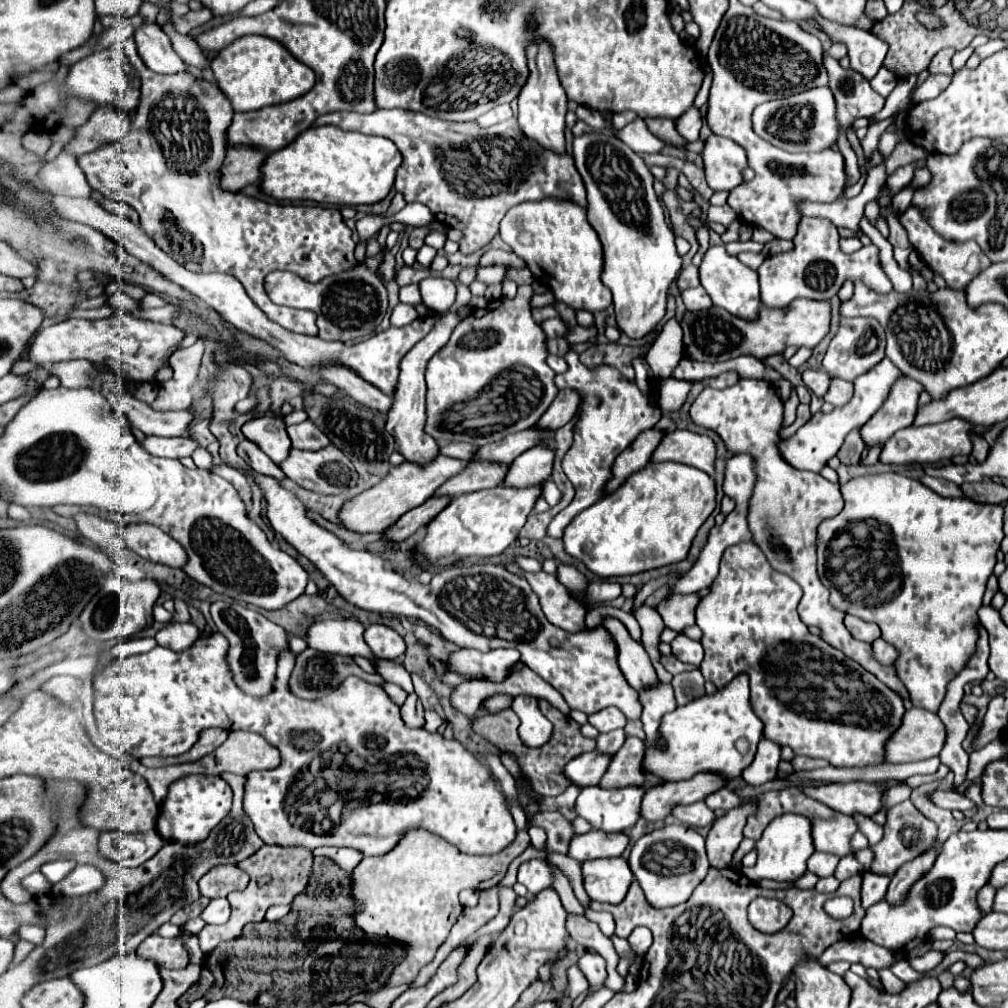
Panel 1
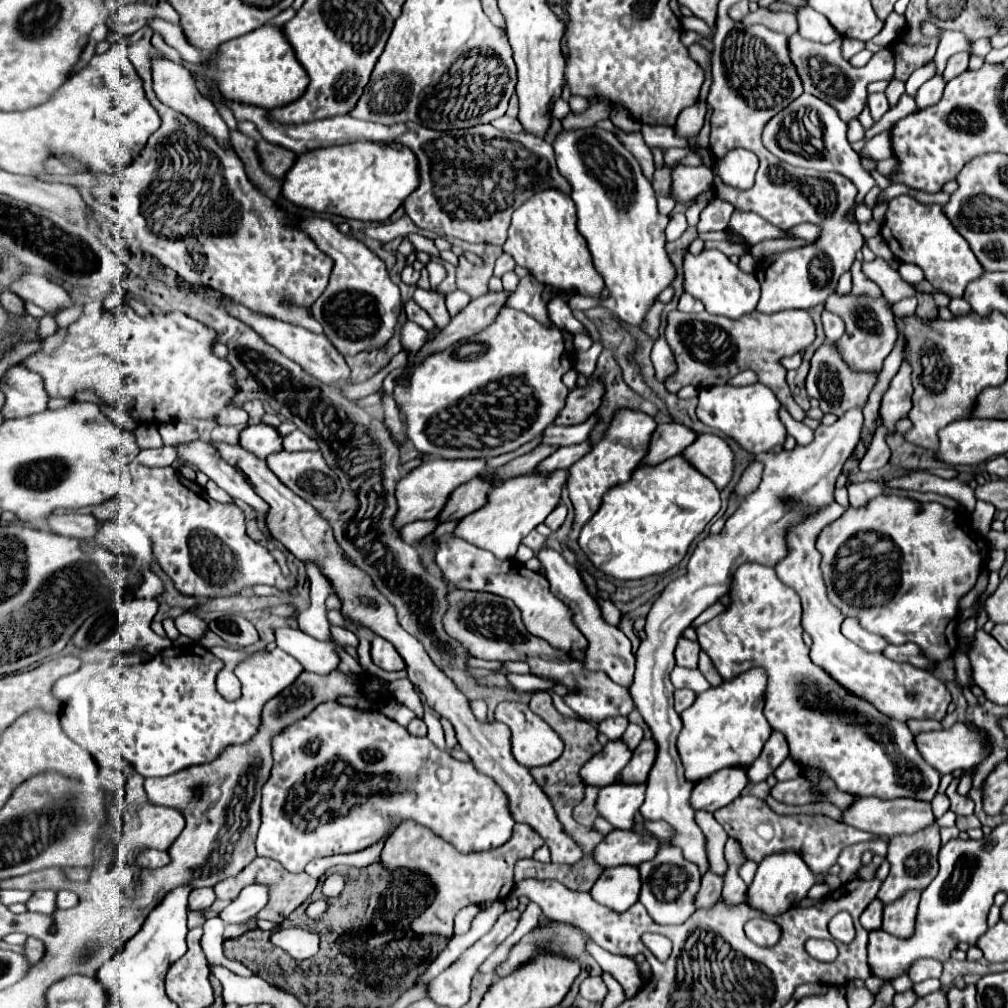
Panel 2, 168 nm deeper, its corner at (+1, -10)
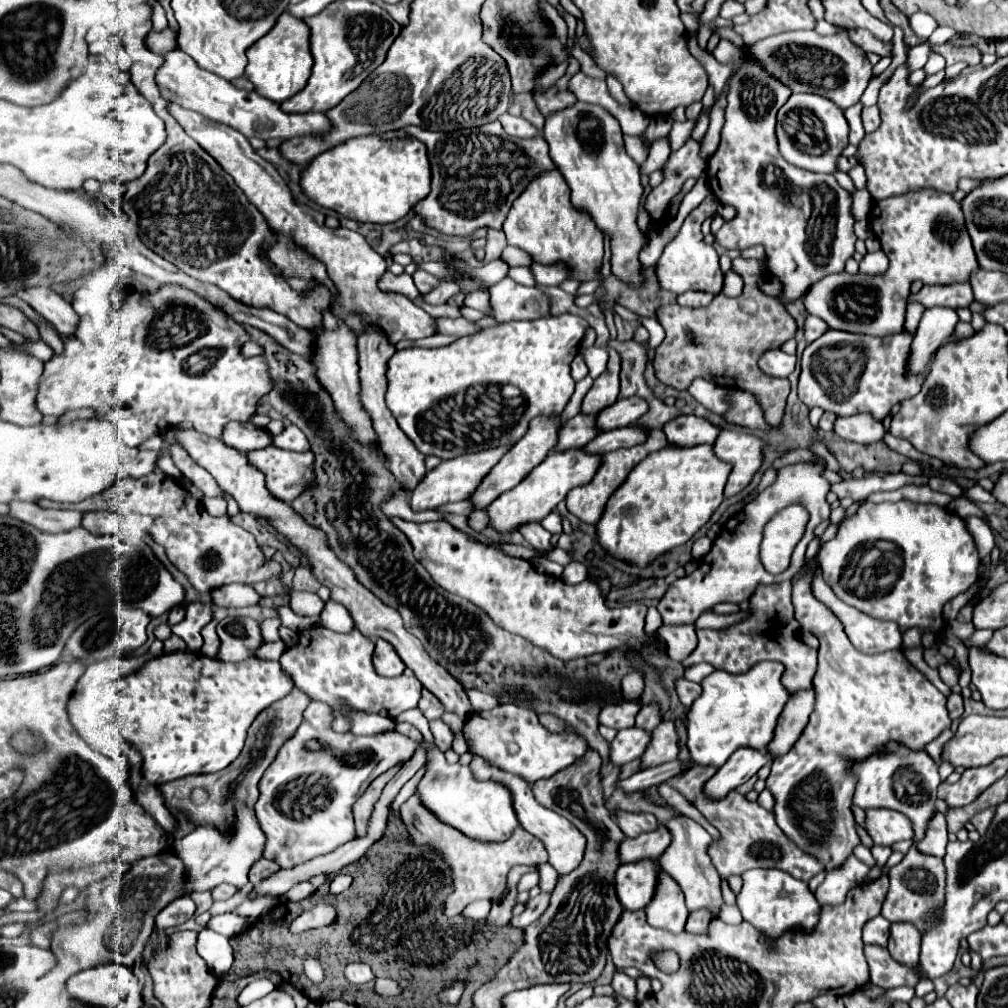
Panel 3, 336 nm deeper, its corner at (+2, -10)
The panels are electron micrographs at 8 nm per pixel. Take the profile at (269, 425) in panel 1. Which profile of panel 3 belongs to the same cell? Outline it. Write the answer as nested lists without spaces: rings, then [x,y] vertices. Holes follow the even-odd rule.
[[[252,422],[226,424],[224,432],[222,432],[222,440],[230,448],[236,448],[238,452],[244,452],[244,454],[272,444],[272,436],[266,430],[254,426]]]

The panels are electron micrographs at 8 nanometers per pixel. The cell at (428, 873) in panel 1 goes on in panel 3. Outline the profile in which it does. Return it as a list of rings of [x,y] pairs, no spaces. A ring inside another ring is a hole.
[[[414,792],[400,808],[402,814],[402,822],[406,824],[410,838],[414,840],[414,844],[422,844],[422,846],[432,846],[434,850],[444,854],[444,862],[452,868],[452,876],[454,876],[454,894],[448,898],[444,910],[446,916],[456,916],[464,910],[466,904],[474,902],[474,900],[498,900],[506,888],[506,874],[510,872],[512,866],[516,864],[528,864],[528,866],[540,866],[548,860],[546,848],[544,844],[532,836],[530,832],[526,832],[524,828],[516,828],[514,834],[504,840],[504,842],[494,842],[494,844],[486,844],[480,840],[472,840],[468,836],[462,836],[462,832],[458,832],[456,828],[444,824],[442,820],[436,818],[436,814],[428,812],[428,808],[424,808],[420,794]]]

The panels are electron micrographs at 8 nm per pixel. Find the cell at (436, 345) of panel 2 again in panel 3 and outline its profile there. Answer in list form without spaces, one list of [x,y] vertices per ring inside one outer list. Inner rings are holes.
[[[512,278],[490,286],[492,316],[498,322],[510,320],[536,320],[540,316],[550,316],[550,298],[538,290],[528,288]]]

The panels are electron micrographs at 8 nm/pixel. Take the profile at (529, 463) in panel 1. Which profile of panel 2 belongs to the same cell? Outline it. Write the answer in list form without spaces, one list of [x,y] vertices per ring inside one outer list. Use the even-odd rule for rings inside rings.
[[[583,442],[583,444],[577,444],[577,446],[565,446],[565,448],[559,448],[557,452],[553,452],[553,456],[549,456],[549,460],[543,460],[535,472],[555,472],[555,470],[569,470],[581,456],[585,456],[589,452],[589,444]]]

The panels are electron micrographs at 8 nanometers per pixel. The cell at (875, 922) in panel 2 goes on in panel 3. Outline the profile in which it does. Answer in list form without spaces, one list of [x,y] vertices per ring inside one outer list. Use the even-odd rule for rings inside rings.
[[[882,916],[868,920],[864,926],[864,944],[874,944],[874,946],[888,946],[888,936],[890,936],[890,922],[884,920]]]

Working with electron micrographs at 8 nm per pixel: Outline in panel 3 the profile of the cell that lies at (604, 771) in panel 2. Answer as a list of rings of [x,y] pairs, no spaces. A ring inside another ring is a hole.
[[[628,728],[620,730],[618,736],[610,742],[610,758],[614,764],[626,764],[636,758],[640,758],[646,750],[646,746],[652,740],[652,732],[644,732],[642,728]]]

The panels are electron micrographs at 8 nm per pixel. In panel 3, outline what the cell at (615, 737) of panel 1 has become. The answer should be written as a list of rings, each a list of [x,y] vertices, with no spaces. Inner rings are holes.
[[[650,702],[646,704],[640,714],[636,716],[636,726],[642,728],[642,730],[654,730],[656,724],[662,722],[662,716],[660,716],[660,706],[656,702]]]

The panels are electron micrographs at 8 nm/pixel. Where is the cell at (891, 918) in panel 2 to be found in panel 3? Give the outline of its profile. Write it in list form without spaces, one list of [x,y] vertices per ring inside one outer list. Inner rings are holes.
[[[892,924],[888,952],[898,962],[918,972],[920,958],[920,932],[912,924]]]

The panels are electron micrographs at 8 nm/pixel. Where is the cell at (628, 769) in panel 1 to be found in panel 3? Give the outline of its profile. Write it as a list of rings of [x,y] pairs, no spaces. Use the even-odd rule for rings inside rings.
[[[664,720],[654,732],[652,732],[652,742],[646,748],[642,762],[644,768],[646,766],[658,766],[670,760],[676,760],[680,752],[678,746],[678,734],[676,734],[676,726],[672,720]]]

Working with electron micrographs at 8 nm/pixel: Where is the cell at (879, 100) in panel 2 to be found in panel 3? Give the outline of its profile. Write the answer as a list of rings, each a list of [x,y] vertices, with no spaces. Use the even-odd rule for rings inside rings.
[[[866,106],[866,108],[862,110],[862,122],[864,122],[866,134],[874,132],[874,130],[880,126],[880,112],[878,112],[878,106]]]

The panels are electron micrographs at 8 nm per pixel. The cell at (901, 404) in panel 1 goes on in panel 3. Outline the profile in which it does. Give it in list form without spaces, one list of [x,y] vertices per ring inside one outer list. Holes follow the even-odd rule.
[[[934,306],[924,312],[910,350],[908,368],[912,372],[922,372],[928,366],[932,352],[936,352],[938,346],[946,342],[946,338],[954,332],[958,320],[960,318],[956,310],[946,306]]]

